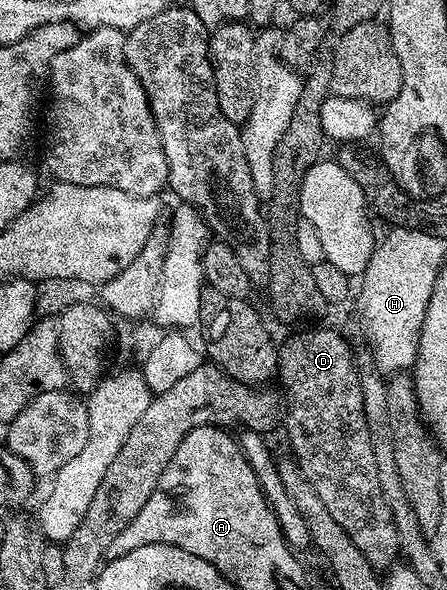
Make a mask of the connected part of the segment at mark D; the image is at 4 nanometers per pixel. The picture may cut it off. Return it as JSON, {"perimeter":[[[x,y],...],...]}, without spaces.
{"perimeter":[[[329,327],[301,331],[291,336],[285,344],[280,344],[277,369],[282,383],[280,386],[287,392],[287,414],[283,419],[283,428],[289,434],[289,443],[293,446],[292,458],[303,477],[311,481],[311,489],[319,493],[319,501],[323,501],[331,517],[343,525],[347,537],[355,541],[359,553],[363,553],[363,557],[367,557],[374,567],[385,569],[398,558],[401,542],[395,527],[395,517],[379,485],[379,469],[375,463],[375,449],[371,443],[361,392],[361,375],[353,365],[352,355],[348,341]]]}

